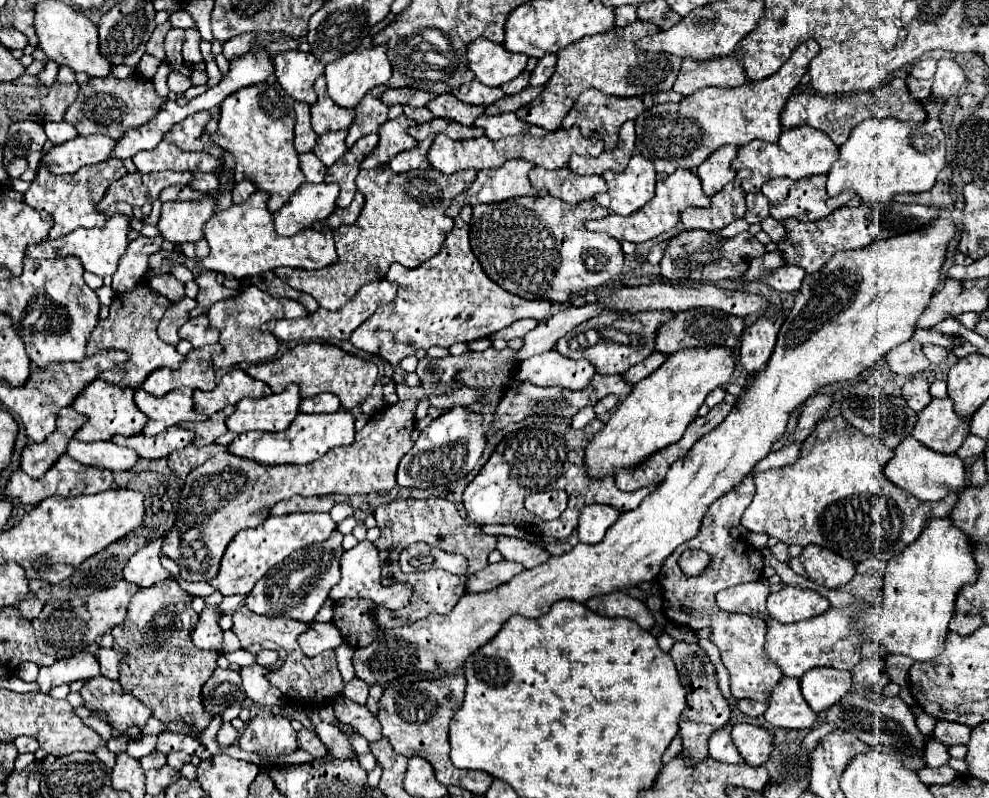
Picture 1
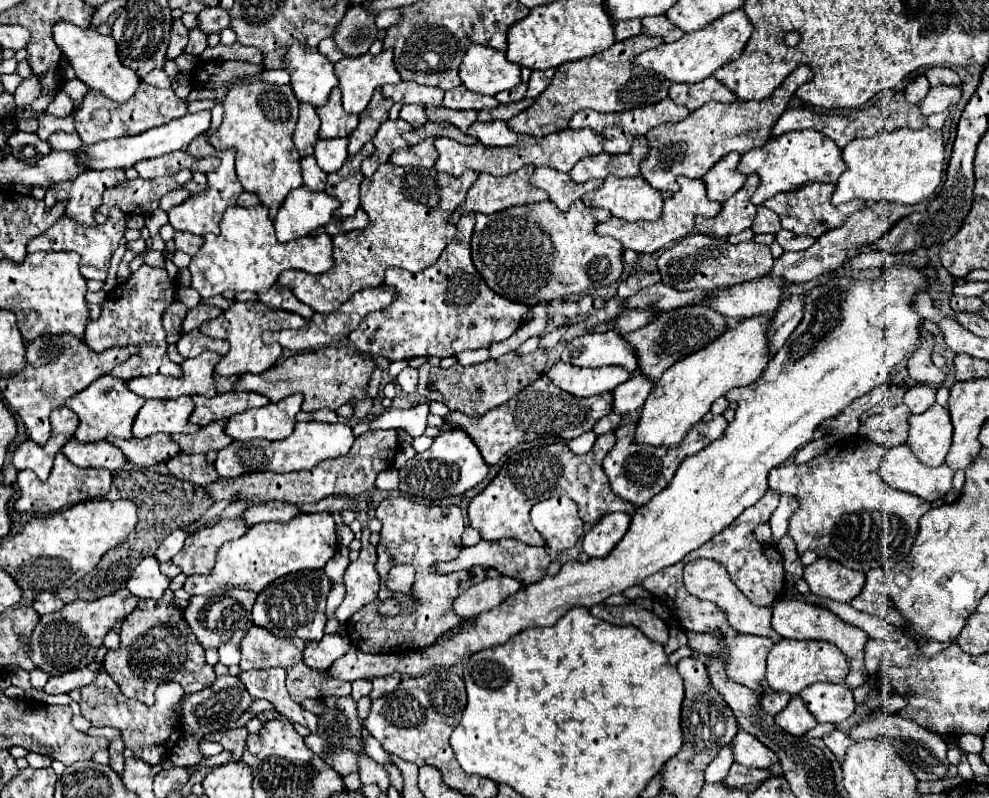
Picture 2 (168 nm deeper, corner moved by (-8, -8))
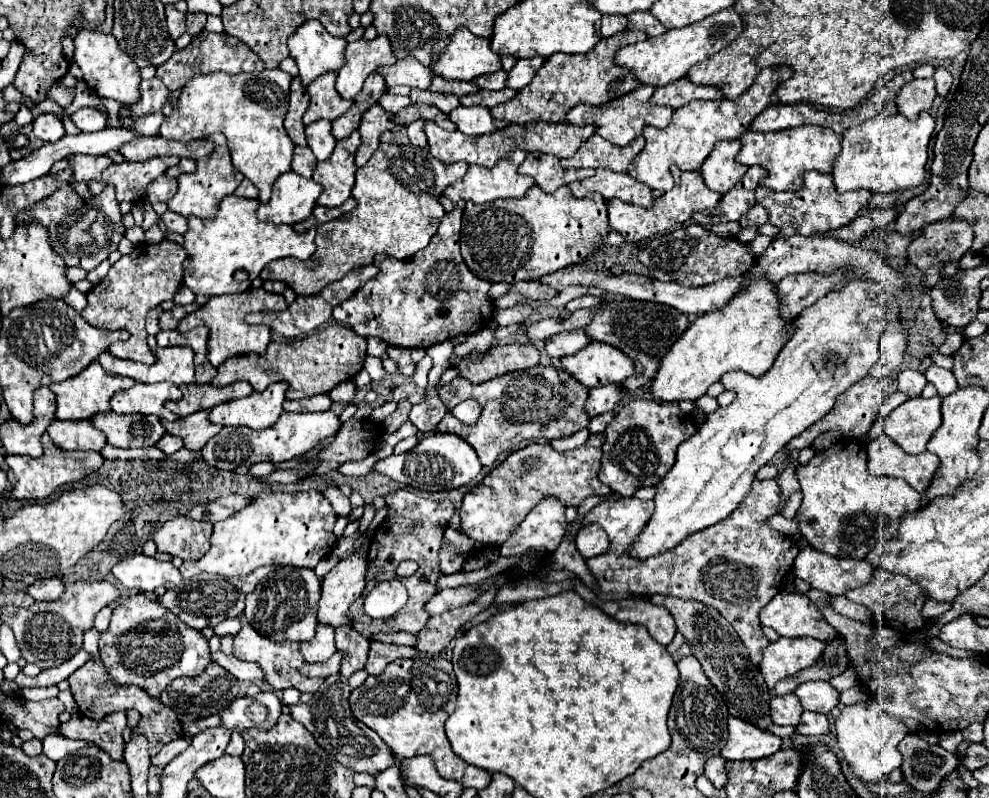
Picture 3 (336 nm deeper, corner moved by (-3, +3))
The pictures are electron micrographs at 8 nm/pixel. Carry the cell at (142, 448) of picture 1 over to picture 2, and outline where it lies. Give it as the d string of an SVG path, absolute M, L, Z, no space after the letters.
M155 434L149 438L131 438L131 440L121 440L121 438L107 438L113 442L113 446L121 448L123 454L133 462L135 466L155 466L161 462L171 460L181 452L177 442L169 434Z

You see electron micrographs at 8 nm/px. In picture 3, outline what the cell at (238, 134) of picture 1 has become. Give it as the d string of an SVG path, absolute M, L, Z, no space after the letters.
M282 69L260 73L212 73L192 77L178 97L178 107L160 125L160 135L174 141L194 141L212 133L224 133L232 155L232 165L244 173L260 191L260 201L268 201L278 175L290 171L294 143L282 121L288 109L292 77Z

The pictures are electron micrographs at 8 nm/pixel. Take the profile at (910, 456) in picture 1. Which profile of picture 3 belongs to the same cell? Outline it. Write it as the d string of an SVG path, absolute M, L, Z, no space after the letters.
M886 433L870 441L868 445L868 469L872 475L900 477L914 491L924 493L938 469L938 457L930 451L920 455L908 455Z

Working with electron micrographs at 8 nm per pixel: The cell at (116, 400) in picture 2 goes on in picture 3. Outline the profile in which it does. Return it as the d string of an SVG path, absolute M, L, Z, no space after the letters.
M92 361L92 365L88 365L82 373L78 373L76 377L62 381L62 383L52 383L50 389L56 395L56 417L58 419L70 419L70 421L80 421L80 419L90 419L96 413L106 413L110 411L110 399L114 393L128 389L130 385L134 385L134 381L130 377L120 377L120 375L110 375L102 369L102 365L98 361Z

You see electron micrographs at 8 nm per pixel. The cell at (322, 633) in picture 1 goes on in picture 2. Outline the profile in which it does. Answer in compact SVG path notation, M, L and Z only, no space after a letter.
M325 634L317 642L309 642L303 658L309 668L329 670L329 666L349 650L349 642L339 634Z

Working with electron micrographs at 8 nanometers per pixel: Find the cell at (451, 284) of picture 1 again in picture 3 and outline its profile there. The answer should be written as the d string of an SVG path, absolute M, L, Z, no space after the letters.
M462 201L454 207L454 211L446 213L428 247L424 247L410 259L400 261L390 255L376 255L374 265L380 269L378 275L372 277L372 281L368 281L364 287L360 287L348 301L340 303L332 311L332 317L342 325L352 327L362 337L374 335L386 341L388 345L408 347L408 349L414 347L426 349L434 343L442 343L456 335L470 335L484 329L492 319L492 301L486 295L490 283L474 277L466 267L464 259L460 257L460 221L462 221L464 205L466 203Z

